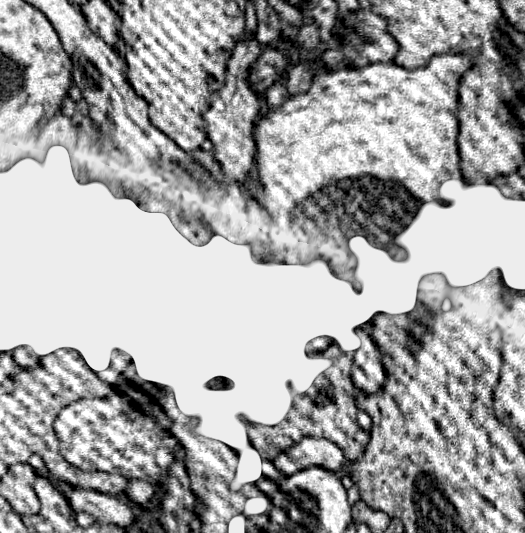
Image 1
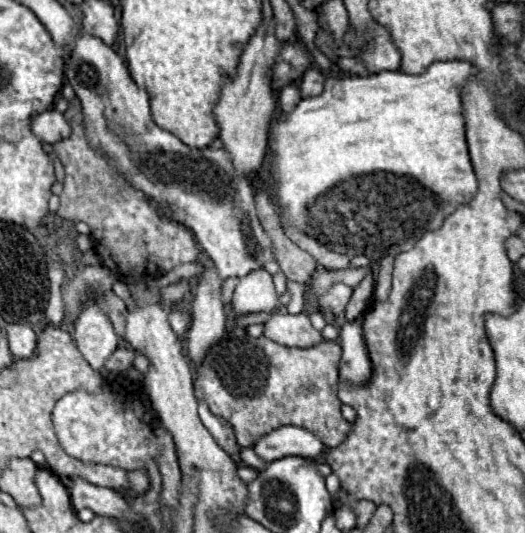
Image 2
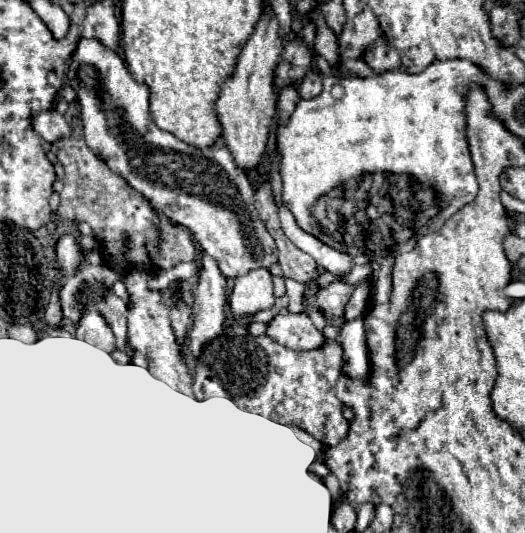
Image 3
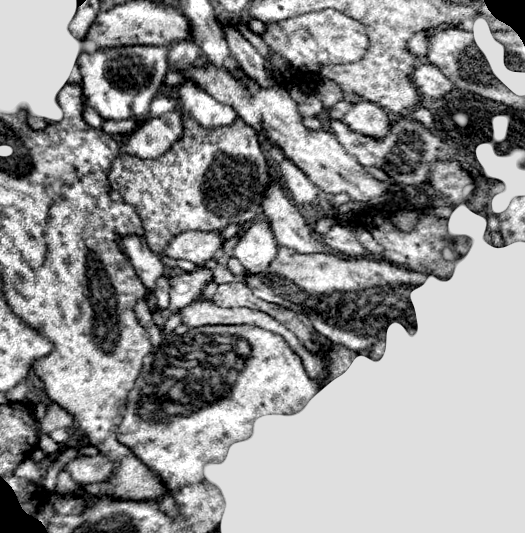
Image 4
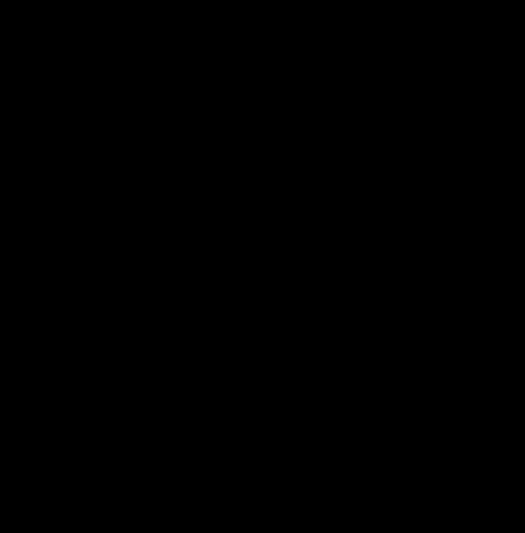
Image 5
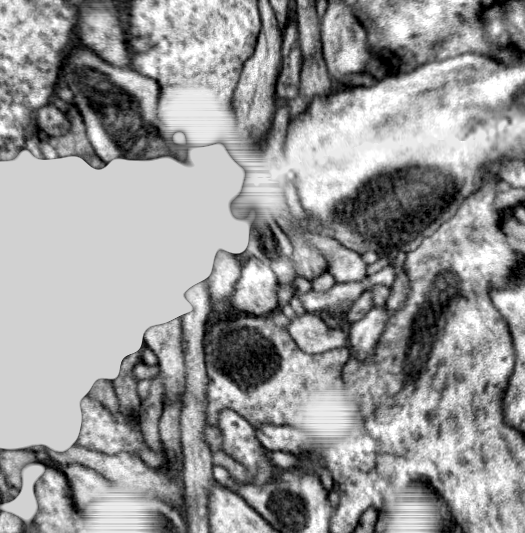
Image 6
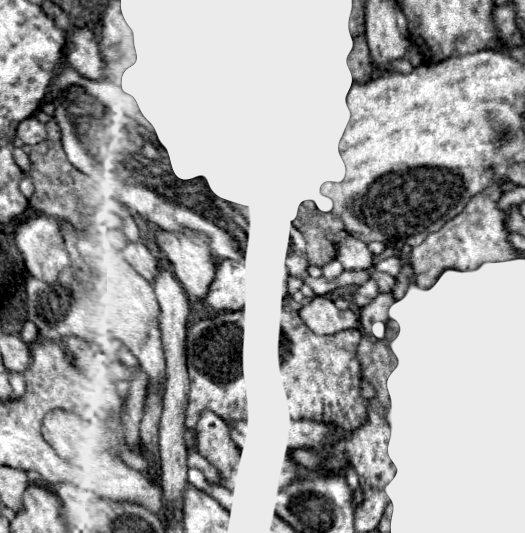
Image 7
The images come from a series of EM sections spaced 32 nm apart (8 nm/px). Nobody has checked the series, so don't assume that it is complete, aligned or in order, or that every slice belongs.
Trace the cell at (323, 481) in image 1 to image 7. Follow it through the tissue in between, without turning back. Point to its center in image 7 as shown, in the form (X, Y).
(322, 507)

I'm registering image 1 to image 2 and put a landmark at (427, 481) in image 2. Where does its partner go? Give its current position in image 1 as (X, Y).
(433, 492)

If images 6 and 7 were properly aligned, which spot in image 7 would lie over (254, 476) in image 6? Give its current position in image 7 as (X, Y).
(228, 478)

